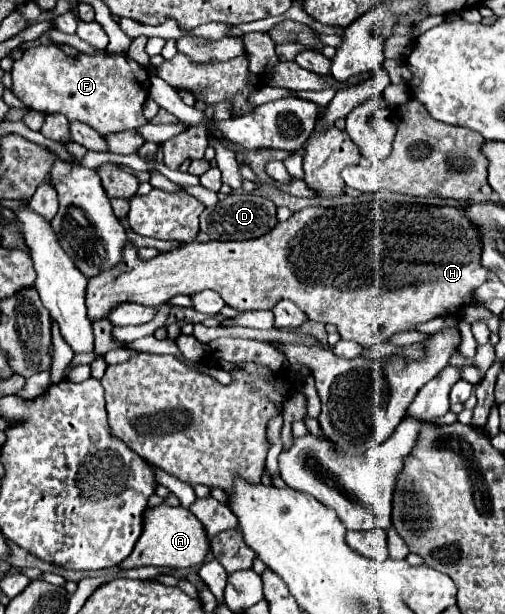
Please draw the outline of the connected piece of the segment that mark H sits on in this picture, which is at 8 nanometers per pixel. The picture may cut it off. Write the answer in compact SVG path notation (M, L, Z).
M371 201L371 203L357 203L357 205L343 205L343 207L307 207L301 209L297 213L293 213L287 221L277 223L271 233L265 233L265 237L253 239L253 241L207 241L207 243L187 243L181 249L175 249L171 253L159 253L157 257L143 261L139 259L137 251L139 247L135 243L131 243L131 239L127 239L125 245L125 257L121 261L121 265L117 265L117 269L107 269L105 273L99 273L97 277L89 279L87 291L85 291L85 305L89 309L89 319L101 321L109 317L109 309L113 309L113 305L121 305L125 301L133 301L139 305L151 305L151 307L159 307L163 303L167 303L169 299L173 299L175 295L193 295L205 289L217 291L221 295L221 299L237 309L237 311L253 311L253 309L273 309L273 305L277 305L277 301L281 299L289 299L293 301L309 319L319 321L319 323L331 323L337 327L337 333L341 335L341 339L353 339L357 341L361 347L373 347L379 343L387 343L395 333L401 331L413 331L419 323L427 323L431 319L437 319L441 315L447 313L459 313L463 307L471 305L473 299L473 289L477 289L481 283L487 281L489 271L481 265L481 233L477 229L477 225L471 225L473 221L467 219L465 207L451 207L451 205L423 205L423 203L391 203L391 201Z

